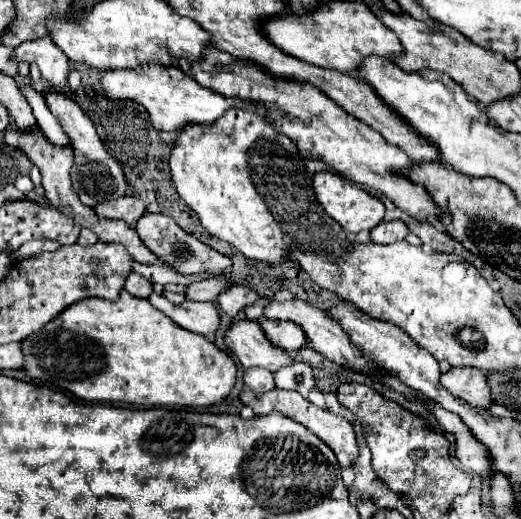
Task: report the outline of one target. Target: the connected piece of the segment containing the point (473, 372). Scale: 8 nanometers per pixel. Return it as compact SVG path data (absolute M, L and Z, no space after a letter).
M454 367L440 377L440 383L464 399L468 405L478 409L488 409L492 405L492 391L486 381L486 373L472 367Z

